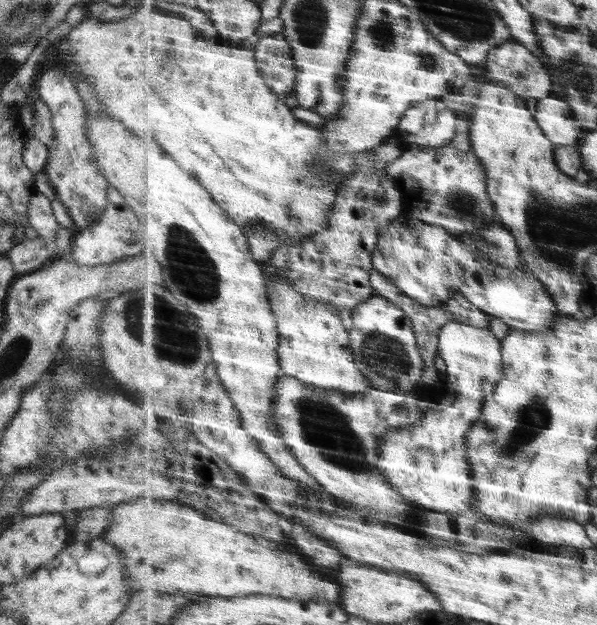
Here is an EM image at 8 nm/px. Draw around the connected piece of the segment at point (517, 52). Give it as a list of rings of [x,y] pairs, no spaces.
[[[509,41],[491,52],[486,62],[487,75],[481,77],[481,84],[495,83],[501,86],[507,86],[507,89],[523,96],[523,98],[541,101],[553,95],[553,76],[549,74],[549,69],[545,66],[545,62],[533,53],[533,50],[519,41]]]

